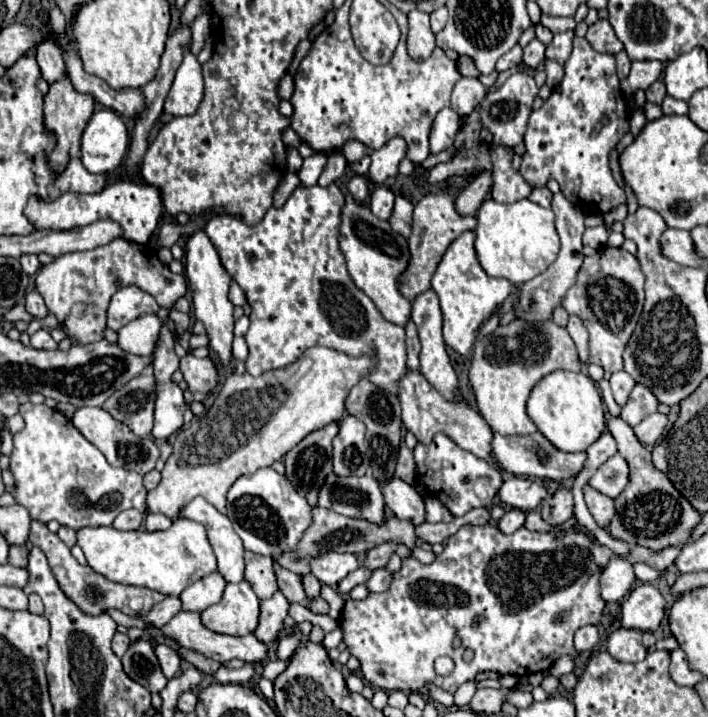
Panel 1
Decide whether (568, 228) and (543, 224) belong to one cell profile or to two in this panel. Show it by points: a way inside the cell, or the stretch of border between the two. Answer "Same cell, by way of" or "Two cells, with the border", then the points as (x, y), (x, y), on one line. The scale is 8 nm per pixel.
Two cells, with the border (533, 278), (549, 268), (556, 260), (560, 250), (560, 238), (554, 221), (555, 215), (553, 209), (551, 209)

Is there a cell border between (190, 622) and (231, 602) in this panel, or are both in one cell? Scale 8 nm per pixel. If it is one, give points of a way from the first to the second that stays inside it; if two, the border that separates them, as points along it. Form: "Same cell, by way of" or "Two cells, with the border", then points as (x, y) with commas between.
Two cells, with the border (200, 613), (201, 622), (213, 632), (231, 636), (254, 634)

